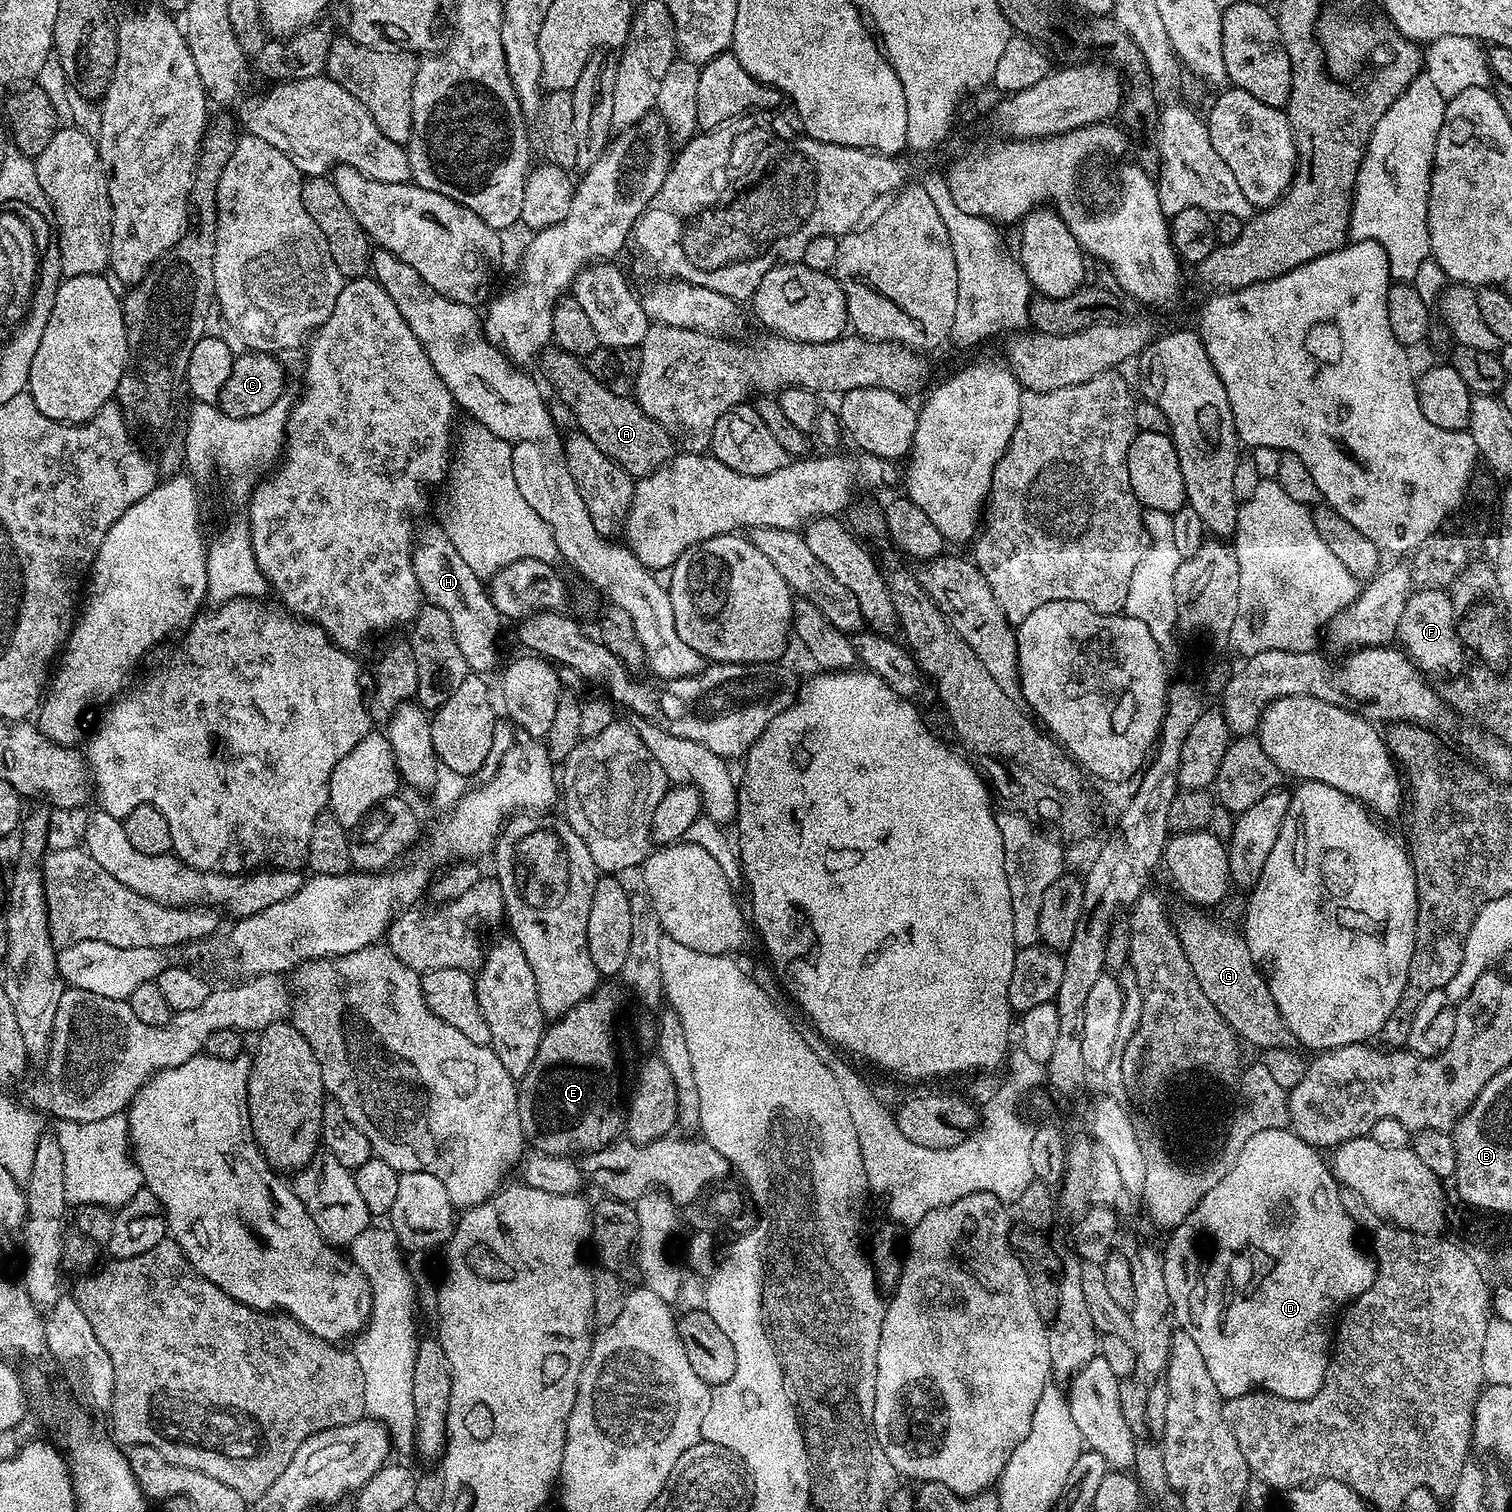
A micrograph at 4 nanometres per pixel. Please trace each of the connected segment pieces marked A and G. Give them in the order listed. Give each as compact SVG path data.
M552 346L540 353L539 364L541 370L544 371L545 378L548 379L549 386L560 395L561 402L572 411L573 418L580 426L579 431L588 436L590 442L594 442L594 446L602 450L602 454L606 454L615 464L622 466L622 470L626 470L629 476L633 478L649 476L672 459L674 449L672 449L672 436L668 433L671 431L645 414L632 396L619 396L614 394L614 390L602 386L602 382L598 382L594 374L590 374L587 363L581 357L572 356L569 352Z
M1184 906L1180 913L1175 913L1174 927L1176 936L1180 939L1180 945L1184 951L1184 957L1190 962L1190 970L1194 970L1194 978L1198 986L1202 986L1202 994L1210 998L1214 1010L1222 1014L1222 1018L1231 1026L1237 1037L1244 1039L1258 1048L1293 1048L1297 1045L1297 1038L1286 1026L1278 1006L1268 989L1268 982L1264 979L1263 972L1257 968L1250 950L1246 946L1243 935L1227 932L1220 924L1215 924L1208 917L1203 916L1203 911L1192 906Z

